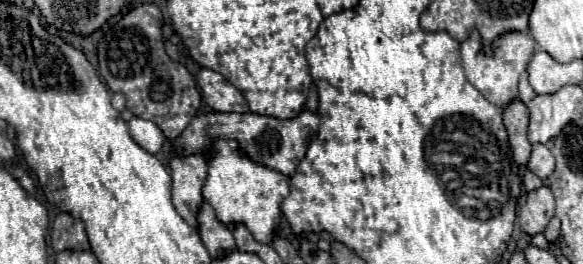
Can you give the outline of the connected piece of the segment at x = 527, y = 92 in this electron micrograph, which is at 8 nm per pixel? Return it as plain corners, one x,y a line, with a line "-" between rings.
524,71
524,73
520,75
520,95
518,95
518,99
522,99
524,103
528,103
534,95
536,95
536,93
534,93
534,89
532,89
530,83
528,83
528,73

